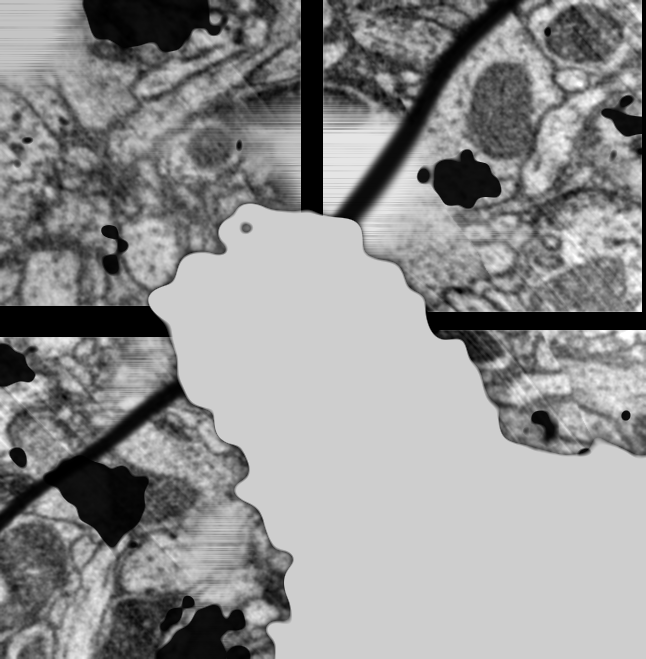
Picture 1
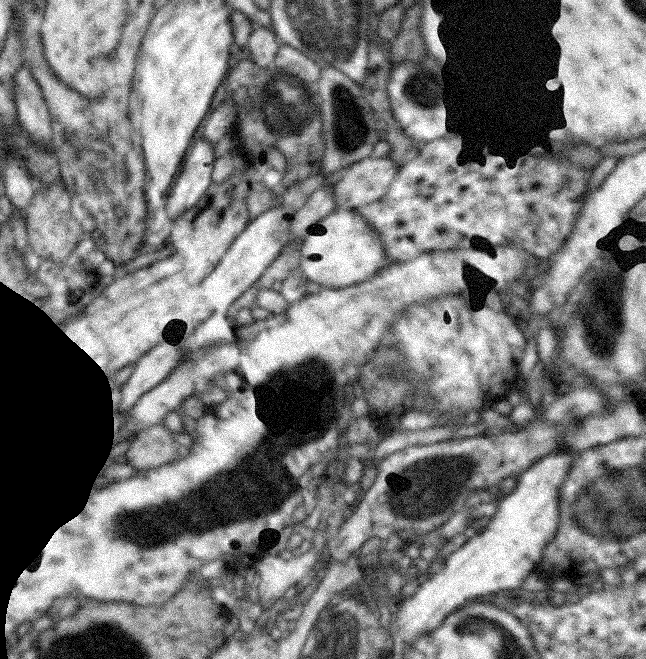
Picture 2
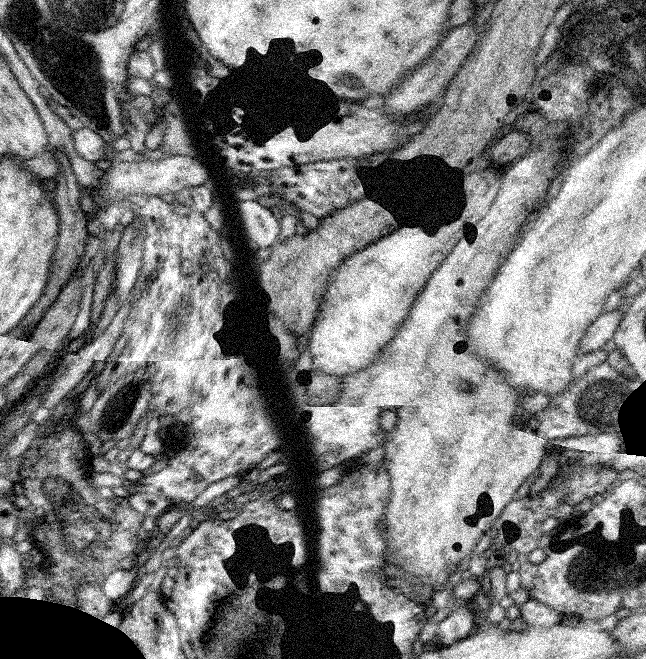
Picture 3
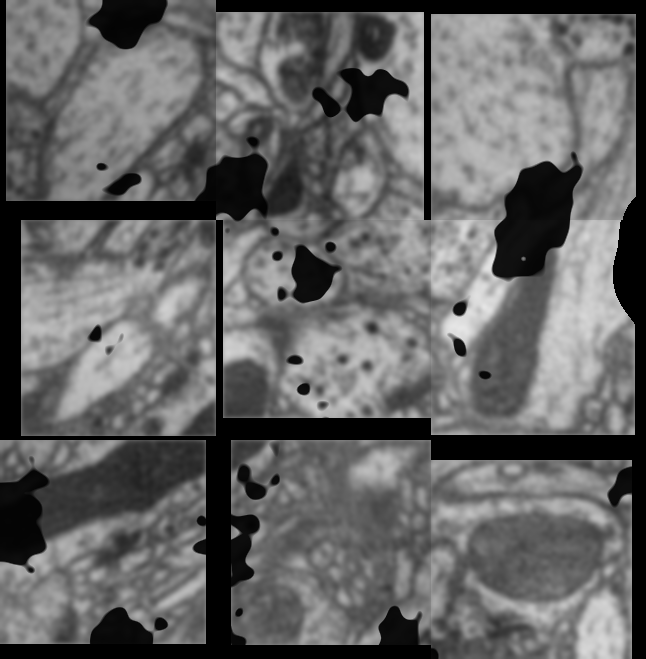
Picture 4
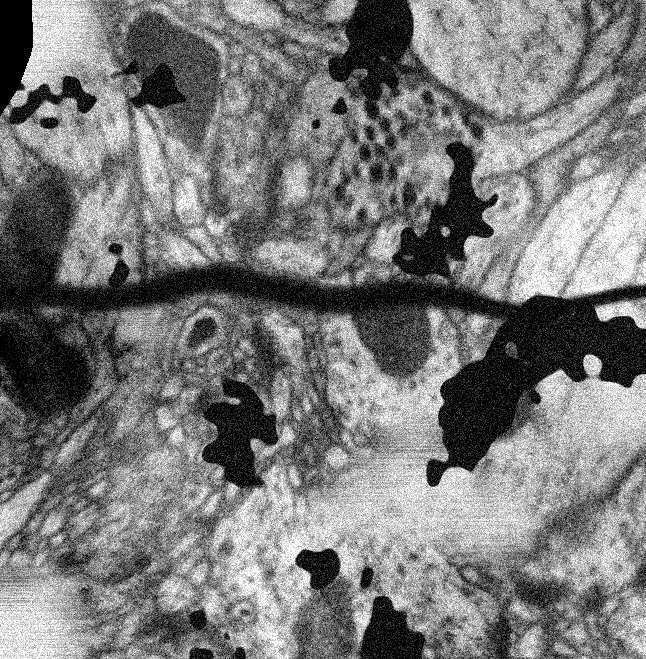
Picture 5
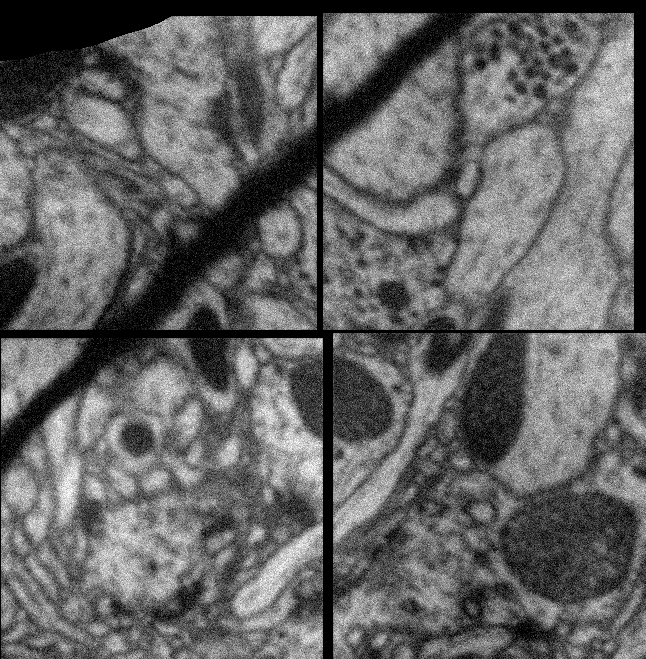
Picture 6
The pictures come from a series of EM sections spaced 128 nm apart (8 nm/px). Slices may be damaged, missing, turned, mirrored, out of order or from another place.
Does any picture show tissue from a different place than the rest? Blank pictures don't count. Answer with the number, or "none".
1

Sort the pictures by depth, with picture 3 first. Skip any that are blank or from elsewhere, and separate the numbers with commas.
3, 5, 6, 4, 2

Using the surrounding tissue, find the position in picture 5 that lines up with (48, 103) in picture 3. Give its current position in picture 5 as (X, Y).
(146, 125)

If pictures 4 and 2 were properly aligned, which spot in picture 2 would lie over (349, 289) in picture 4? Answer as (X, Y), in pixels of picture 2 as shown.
(399, 252)

